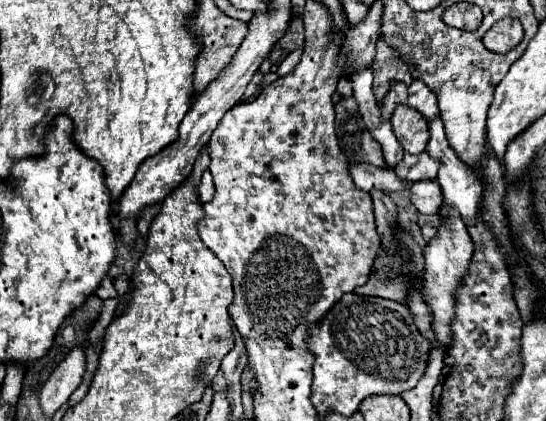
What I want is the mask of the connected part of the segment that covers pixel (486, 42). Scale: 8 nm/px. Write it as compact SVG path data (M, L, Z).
M508 17L491 26L491 30L483 36L483 46L495 54L503 54L513 50L523 36L524 29L520 21Z

